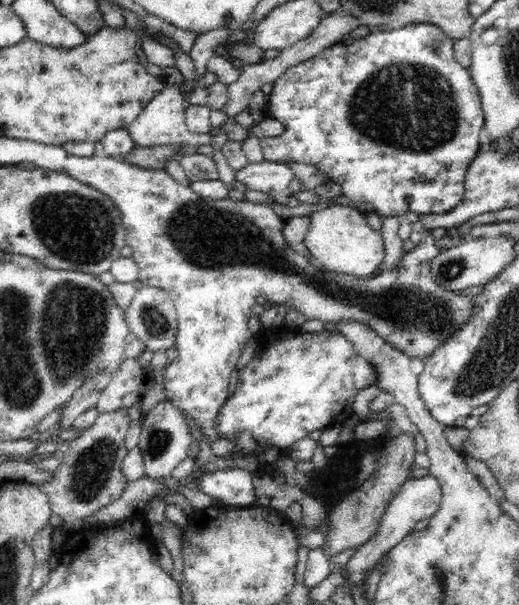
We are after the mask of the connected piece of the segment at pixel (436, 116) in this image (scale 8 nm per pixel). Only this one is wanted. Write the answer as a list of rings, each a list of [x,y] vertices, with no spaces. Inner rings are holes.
[[[408,24],[388,31],[373,30],[367,36],[348,42],[335,43],[317,54],[315,58],[303,61],[285,70],[274,82],[273,90],[267,99],[267,116],[279,120],[284,131],[279,136],[260,138],[260,145],[267,162],[279,164],[312,164],[325,173],[329,180],[343,186],[343,194],[349,198],[355,208],[364,214],[375,212],[381,218],[401,216],[407,211],[419,214],[443,214],[455,208],[464,195],[464,182],[469,164],[474,161],[479,150],[479,130],[484,126],[483,109],[478,88],[469,71],[463,68],[453,57],[453,39],[434,24]],[[439,42],[437,50],[430,47]]]

